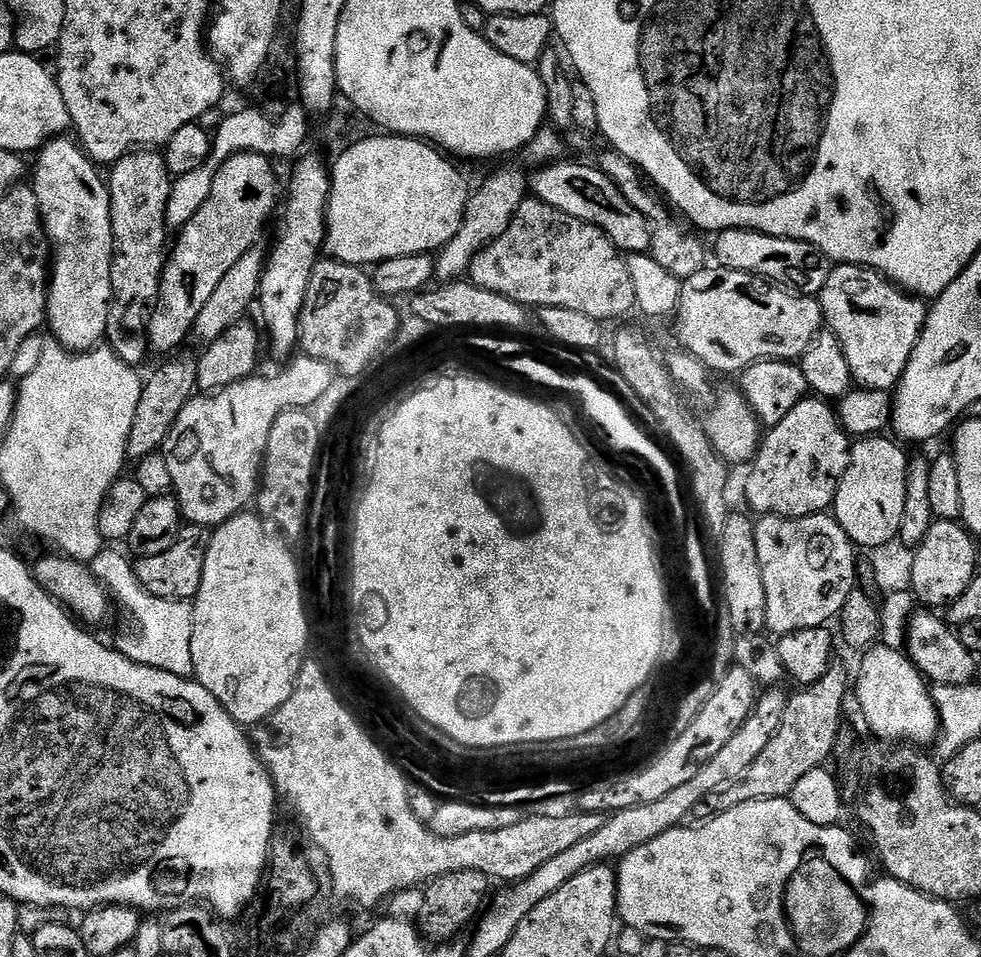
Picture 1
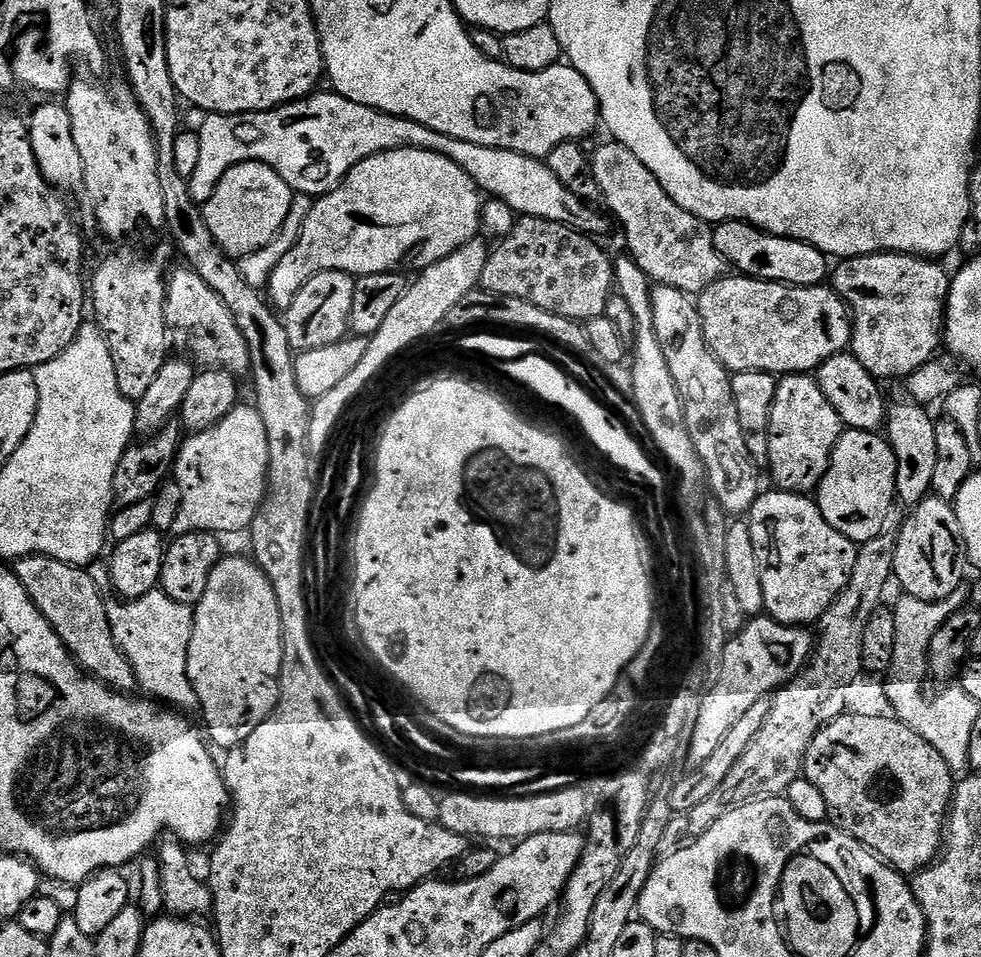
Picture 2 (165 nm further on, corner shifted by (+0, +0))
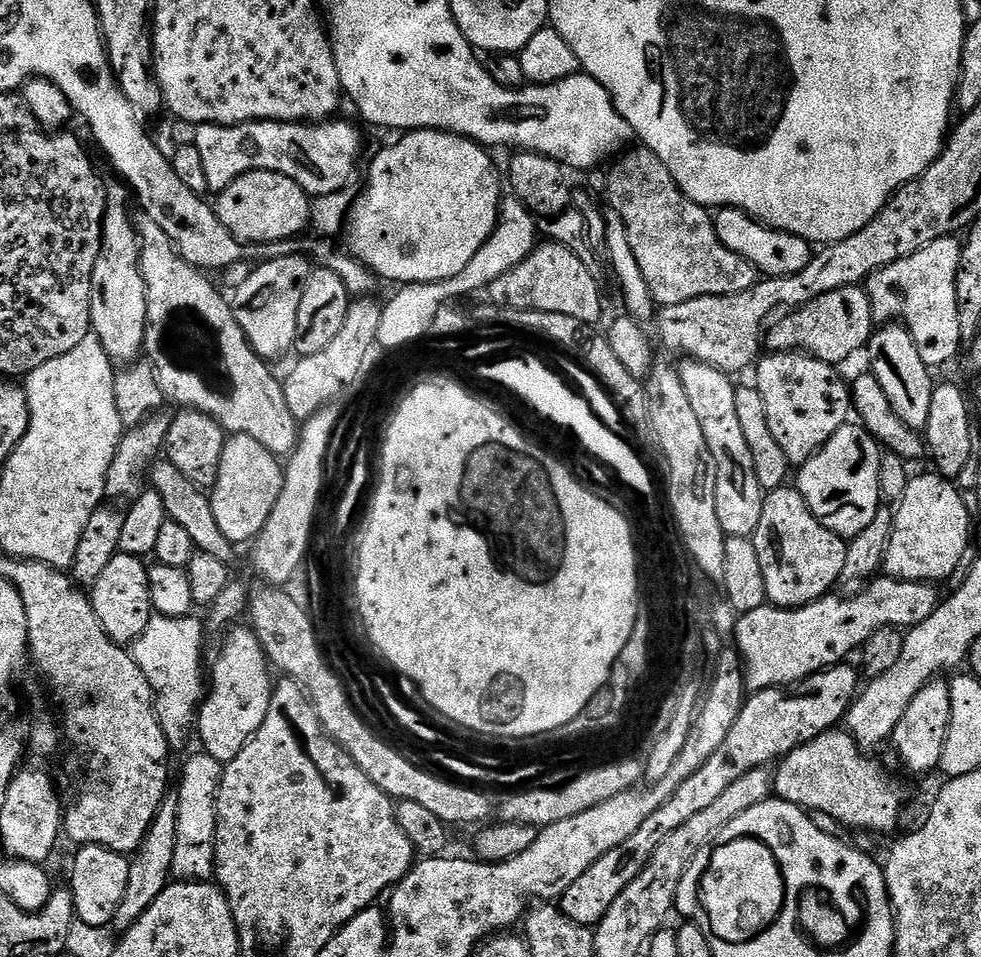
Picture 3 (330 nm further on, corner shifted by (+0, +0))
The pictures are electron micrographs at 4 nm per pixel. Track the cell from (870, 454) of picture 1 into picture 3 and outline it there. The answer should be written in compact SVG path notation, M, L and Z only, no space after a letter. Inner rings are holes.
M859 422L844 424L826 442L826 446L804 464L799 465L800 477L794 481L795 487L802 494L806 506L834 534L851 538L862 534L870 522L874 522L876 512L882 506L878 470L882 449L869 432Z

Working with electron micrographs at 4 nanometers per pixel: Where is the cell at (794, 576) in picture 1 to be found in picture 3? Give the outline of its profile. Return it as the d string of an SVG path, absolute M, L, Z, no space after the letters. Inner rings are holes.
M795 487L775 488L765 495L758 530L750 539L754 550L758 550L769 605L801 608L829 595L835 589L832 587L841 583L848 549L845 537L826 530Z

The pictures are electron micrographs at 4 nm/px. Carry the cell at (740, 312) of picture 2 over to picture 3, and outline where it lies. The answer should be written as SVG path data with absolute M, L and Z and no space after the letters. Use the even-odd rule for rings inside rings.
M860 286L830 290L830 294L822 294L822 298L814 298L809 304L803 304L785 316L788 316L785 320L777 319L767 329L767 347L778 352L799 350L833 366L840 366L859 348L861 351L874 331L868 293Z

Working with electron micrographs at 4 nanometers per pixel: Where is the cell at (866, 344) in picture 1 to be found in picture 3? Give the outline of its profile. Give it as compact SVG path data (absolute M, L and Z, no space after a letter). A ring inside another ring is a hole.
M943 236L906 258L898 258L898 262L890 262L890 266L878 270L866 281L873 321L880 326L893 322L903 324L929 370L950 363L962 352L958 294L954 291L960 246L956 236Z

